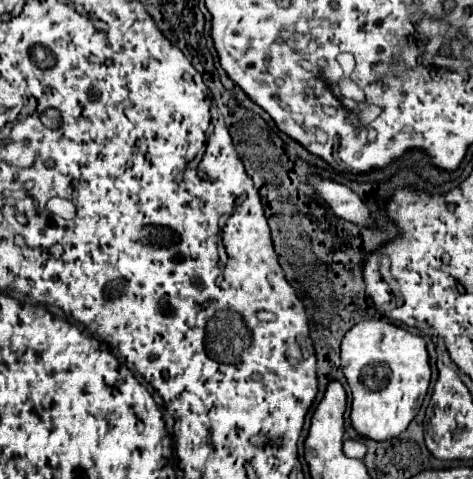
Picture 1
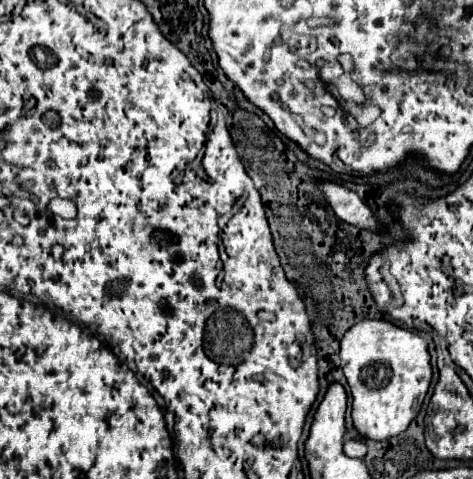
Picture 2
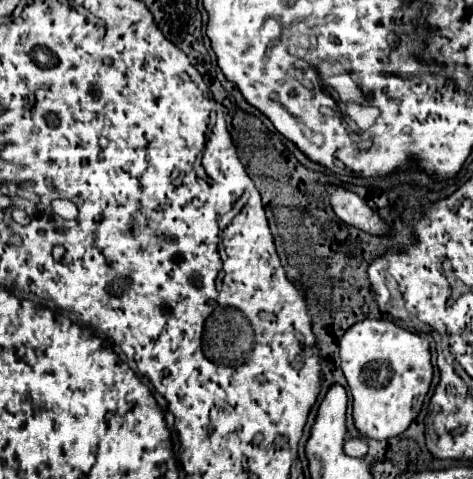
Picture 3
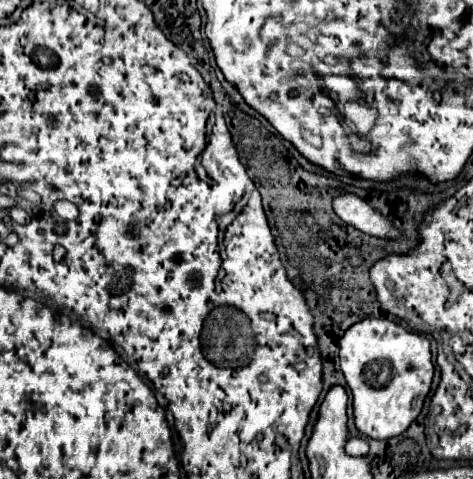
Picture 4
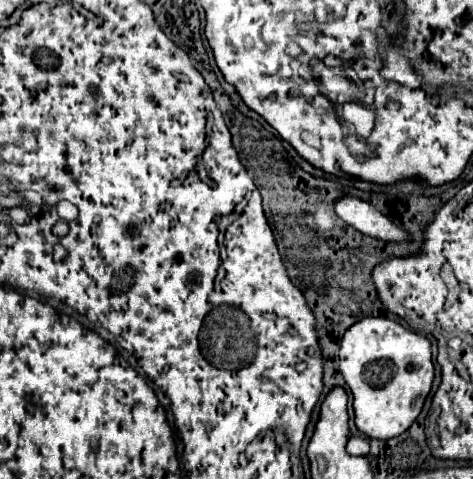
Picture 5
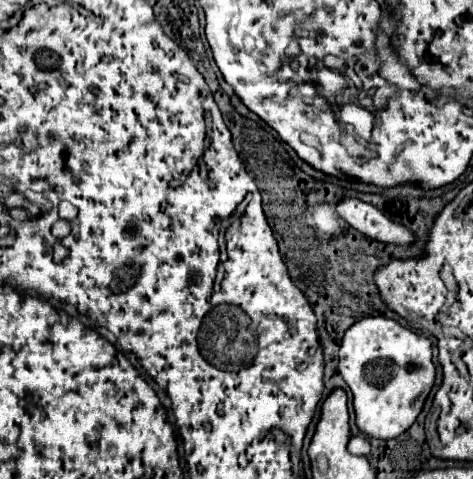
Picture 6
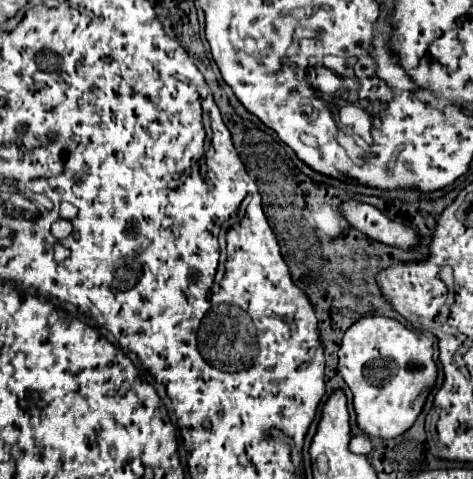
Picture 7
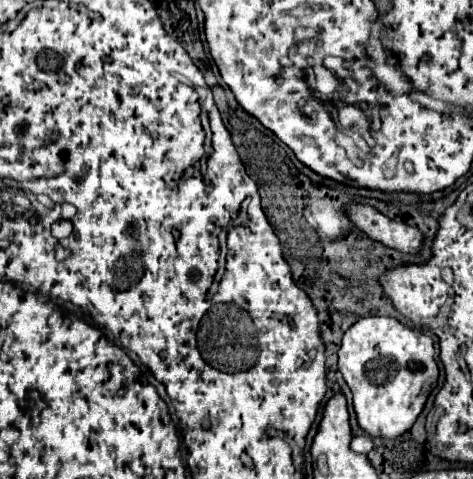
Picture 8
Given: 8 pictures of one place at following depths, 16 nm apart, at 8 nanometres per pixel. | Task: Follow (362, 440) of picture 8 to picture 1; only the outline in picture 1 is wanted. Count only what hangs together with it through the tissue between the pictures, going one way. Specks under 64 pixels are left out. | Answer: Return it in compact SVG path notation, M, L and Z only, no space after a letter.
M346 440L344 442L344 454L348 458L364 458L366 446L362 442L356 442L356 440Z

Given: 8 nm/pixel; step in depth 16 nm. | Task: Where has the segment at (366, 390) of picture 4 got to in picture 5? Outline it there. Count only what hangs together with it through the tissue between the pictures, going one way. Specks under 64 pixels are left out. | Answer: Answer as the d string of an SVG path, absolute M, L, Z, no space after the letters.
M384 316L364 318L348 328L340 340L340 372L354 396L358 430L378 440L400 436L416 420L432 388L430 340Z

